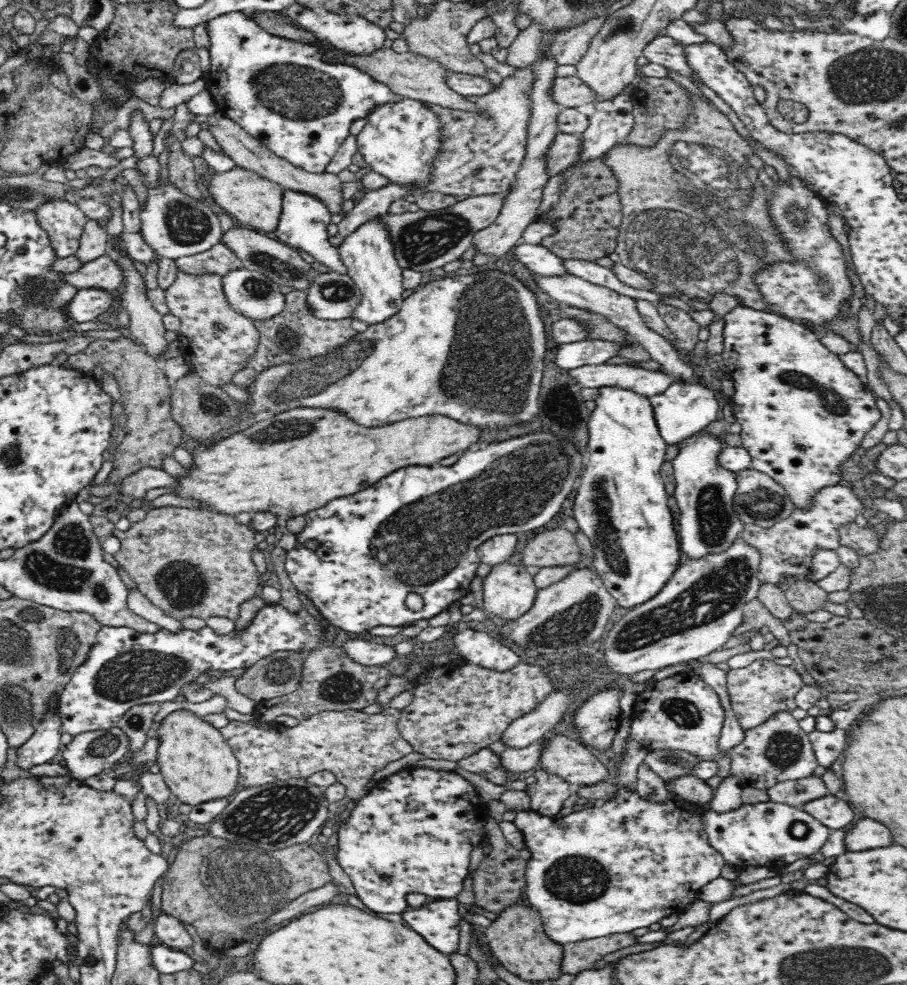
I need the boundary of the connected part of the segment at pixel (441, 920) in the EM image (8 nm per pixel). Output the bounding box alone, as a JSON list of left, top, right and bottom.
[402,898,460,956]

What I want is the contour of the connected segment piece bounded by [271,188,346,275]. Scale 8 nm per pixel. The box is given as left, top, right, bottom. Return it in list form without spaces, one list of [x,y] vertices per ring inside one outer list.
[[[283,188],[282,210],[280,218],[278,218],[278,226],[276,226],[276,230],[271,235],[295,250],[304,250],[304,252],[312,254],[320,264],[326,264],[332,270],[336,270],[337,273],[344,275],[346,266],[340,260],[338,248],[332,246],[332,243],[328,241],[328,224],[332,220],[332,215],[328,206],[318,197],[305,192]]]

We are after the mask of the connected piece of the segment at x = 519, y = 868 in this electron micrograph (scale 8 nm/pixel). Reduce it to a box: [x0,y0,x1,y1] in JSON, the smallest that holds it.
[473,817,527,913]

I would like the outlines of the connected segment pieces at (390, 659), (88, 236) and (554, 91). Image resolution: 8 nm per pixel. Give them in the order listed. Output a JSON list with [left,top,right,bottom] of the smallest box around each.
[[339,639,401,667],[74,219,110,265],[550,77,596,108]]

